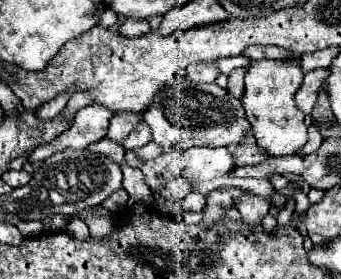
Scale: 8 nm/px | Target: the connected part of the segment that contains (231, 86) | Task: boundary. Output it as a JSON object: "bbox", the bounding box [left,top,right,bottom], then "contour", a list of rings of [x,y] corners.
{"bbox":[228,68,244,98],"contour":[[[236,68],[232,70],[232,74],[228,76],[228,92],[236,98],[242,98],[244,92],[244,68]]]}

